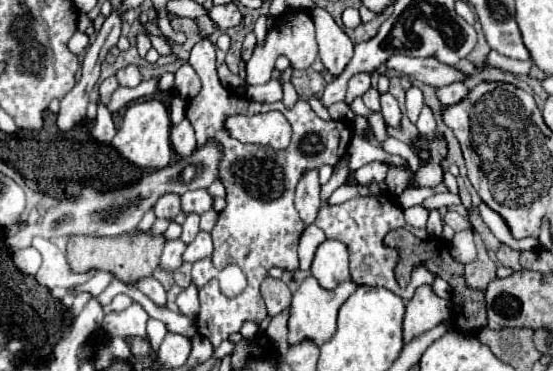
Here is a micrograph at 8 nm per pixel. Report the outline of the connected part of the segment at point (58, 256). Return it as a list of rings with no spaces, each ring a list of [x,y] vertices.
[[[34,238],[34,246],[40,250],[42,254],[42,266],[36,274],[36,280],[42,286],[48,286],[50,293],[54,288],[68,289],[68,286],[76,286],[82,284],[86,280],[90,280],[92,276],[96,276],[98,270],[88,270],[88,272],[72,272],[70,264],[66,260],[66,254],[50,240],[46,238]]]

